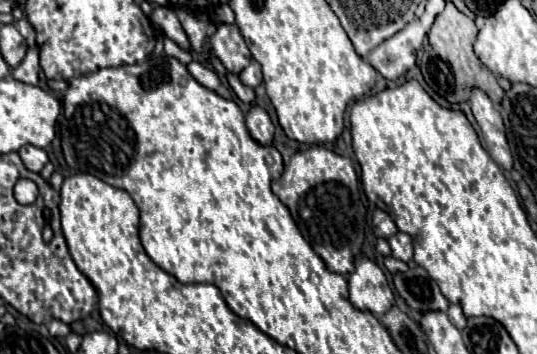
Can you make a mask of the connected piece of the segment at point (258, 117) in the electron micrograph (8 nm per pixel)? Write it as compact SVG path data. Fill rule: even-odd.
M253 104L251 110L247 112L247 130L249 130L249 134L259 144L271 144L273 142L273 124L271 124L271 118L257 104Z

